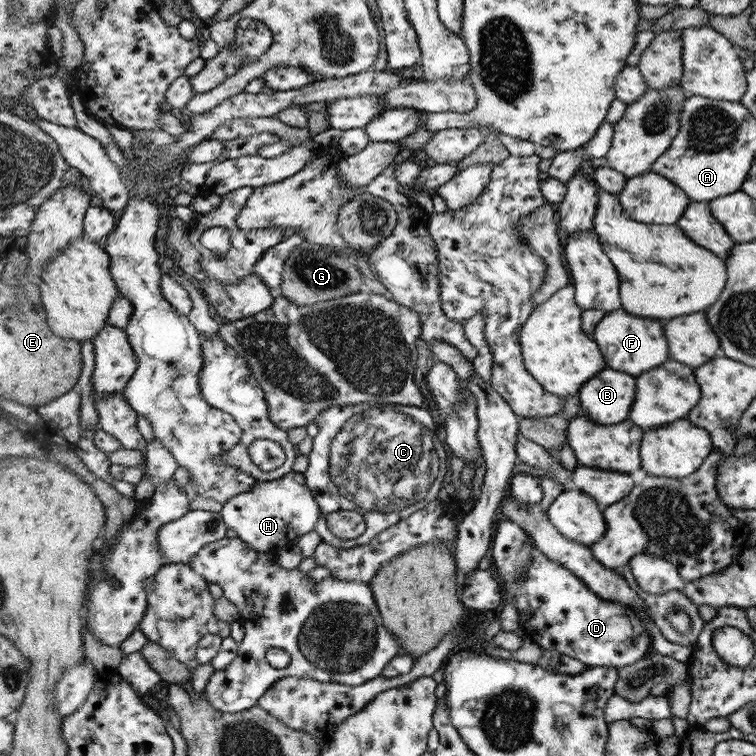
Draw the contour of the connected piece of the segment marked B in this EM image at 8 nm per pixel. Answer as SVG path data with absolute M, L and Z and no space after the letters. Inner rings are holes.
M606 367L583 384L579 392L581 412L596 424L613 425L629 418L638 383L626 372Z

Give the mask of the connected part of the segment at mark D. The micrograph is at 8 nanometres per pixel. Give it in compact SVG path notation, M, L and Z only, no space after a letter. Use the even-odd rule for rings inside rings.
M503 518L498 520L498 523L499 525L494 527L489 555L500 578L504 579L504 588L507 588L506 602L516 605L519 626L522 628L522 634L519 636L523 640L532 640L543 650L557 650L560 654L581 660L587 667L627 667L653 652L650 633L635 610L619 602L602 600L571 569L552 560L542 550L537 549L532 536L524 532L524 528L515 524L514 521Z

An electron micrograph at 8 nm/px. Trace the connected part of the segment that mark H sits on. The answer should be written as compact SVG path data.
M295 471L276 480L256 481L248 492L241 492L223 503L219 513L227 528L237 532L240 540L265 553L288 547L303 534L312 532L322 516L304 475Z

